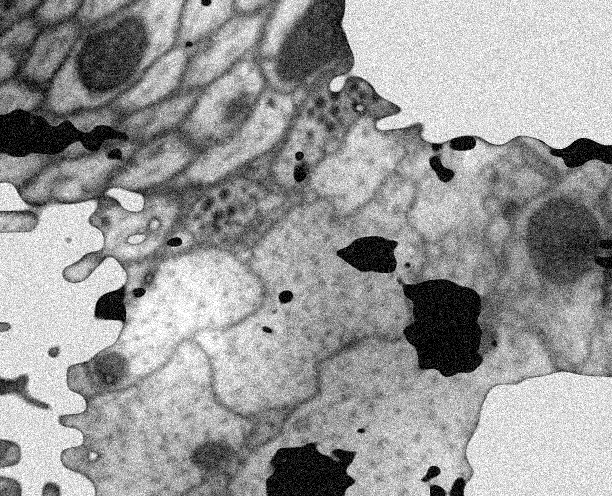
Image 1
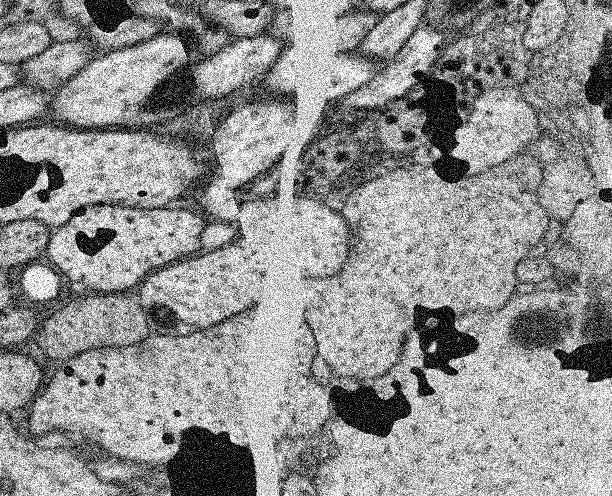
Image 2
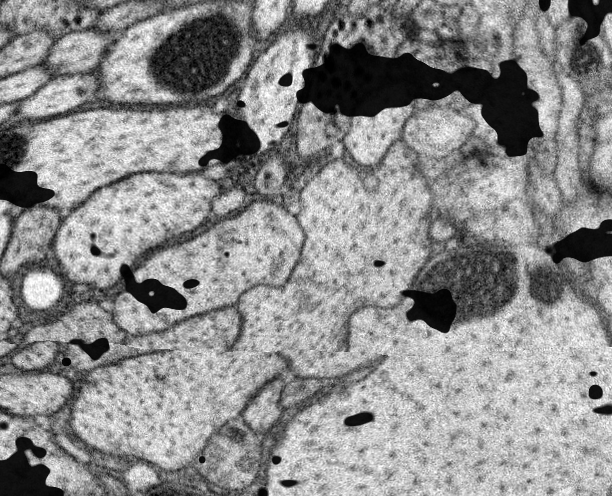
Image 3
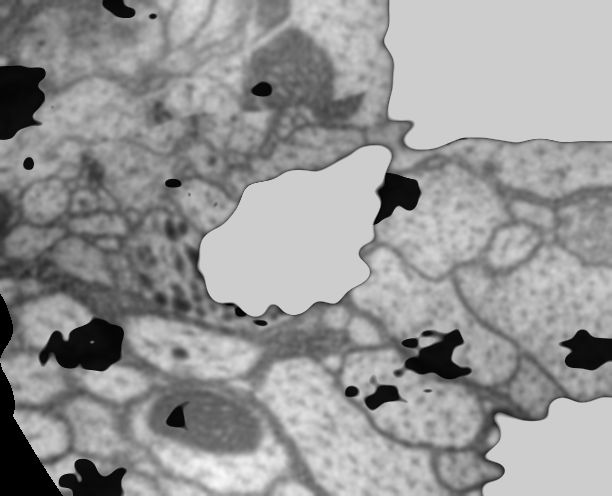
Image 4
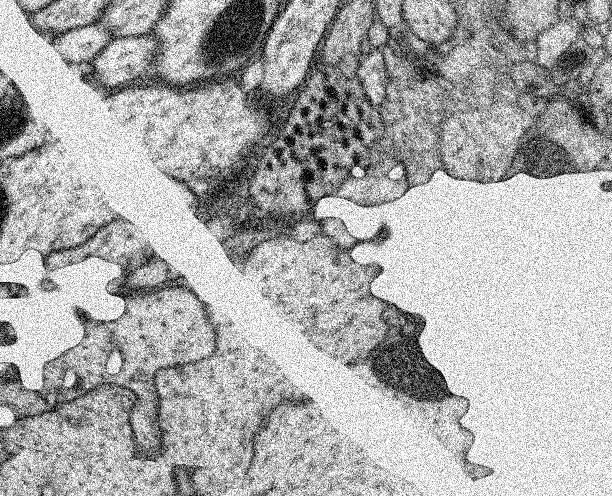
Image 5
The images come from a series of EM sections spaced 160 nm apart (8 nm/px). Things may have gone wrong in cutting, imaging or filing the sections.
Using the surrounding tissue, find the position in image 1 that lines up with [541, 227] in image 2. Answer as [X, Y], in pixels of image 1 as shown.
[408, 257]

